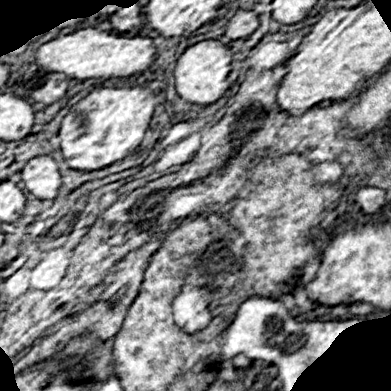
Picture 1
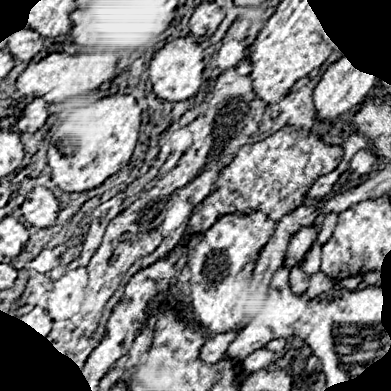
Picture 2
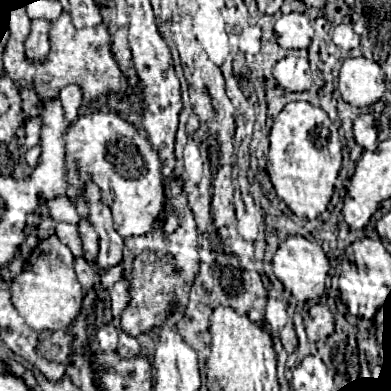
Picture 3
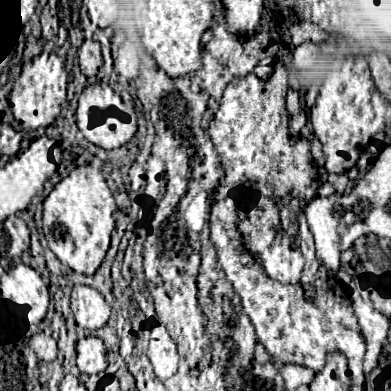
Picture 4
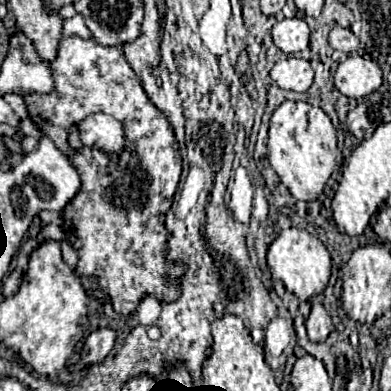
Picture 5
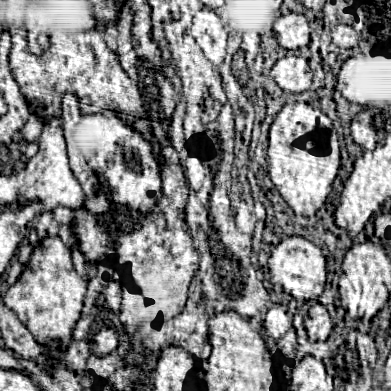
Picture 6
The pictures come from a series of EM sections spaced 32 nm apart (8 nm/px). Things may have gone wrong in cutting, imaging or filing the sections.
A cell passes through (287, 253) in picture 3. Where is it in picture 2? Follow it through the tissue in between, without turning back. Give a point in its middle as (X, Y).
(174, 71)

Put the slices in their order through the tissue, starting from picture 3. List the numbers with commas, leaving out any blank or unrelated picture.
3, 2, 6, 4, 1, 5

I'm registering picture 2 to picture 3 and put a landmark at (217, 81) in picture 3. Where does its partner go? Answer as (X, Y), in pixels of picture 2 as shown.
(97, 258)

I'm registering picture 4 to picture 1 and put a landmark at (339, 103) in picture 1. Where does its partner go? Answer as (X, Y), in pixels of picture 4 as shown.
(216, 23)

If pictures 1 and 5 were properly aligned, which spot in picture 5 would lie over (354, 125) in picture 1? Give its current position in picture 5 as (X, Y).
(176, 357)

